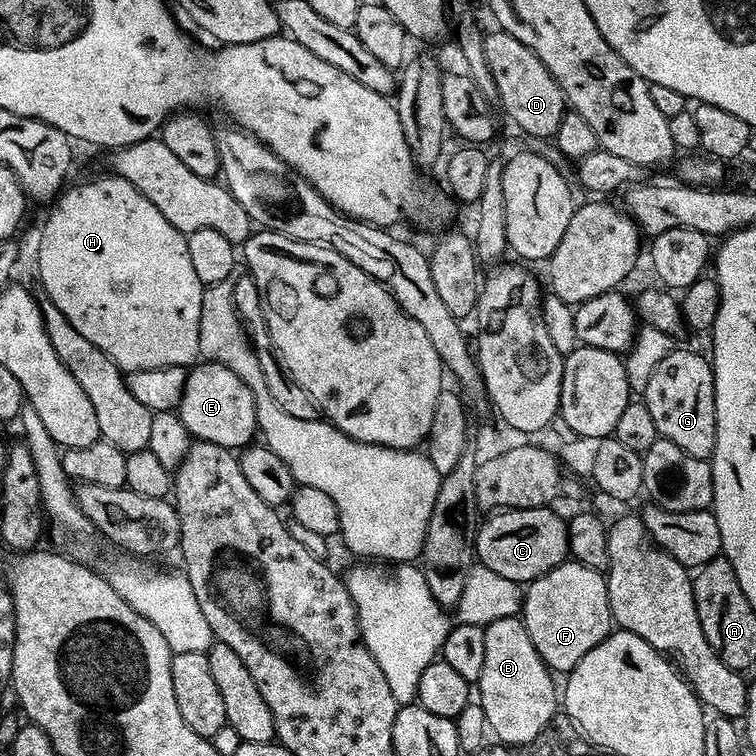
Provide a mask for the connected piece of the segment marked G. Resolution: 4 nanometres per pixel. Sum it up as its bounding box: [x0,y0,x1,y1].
[642,347,717,461]

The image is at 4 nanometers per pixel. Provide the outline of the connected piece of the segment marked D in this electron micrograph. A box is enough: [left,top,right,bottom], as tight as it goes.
[484,30,566,137]

